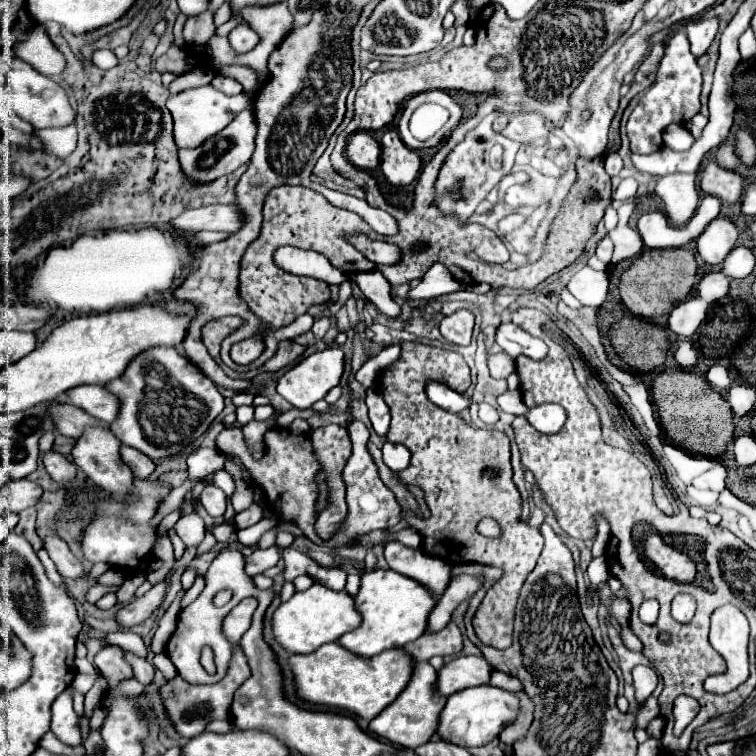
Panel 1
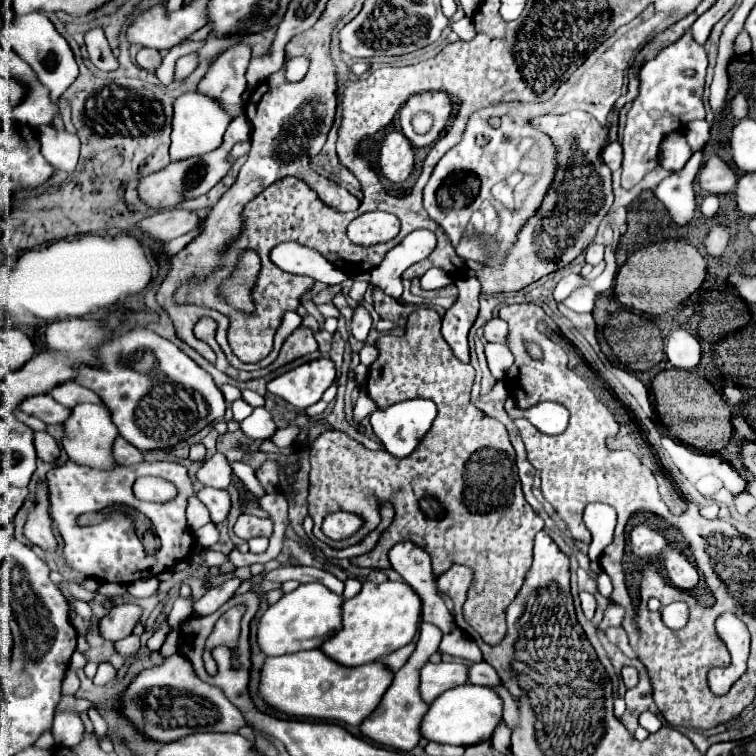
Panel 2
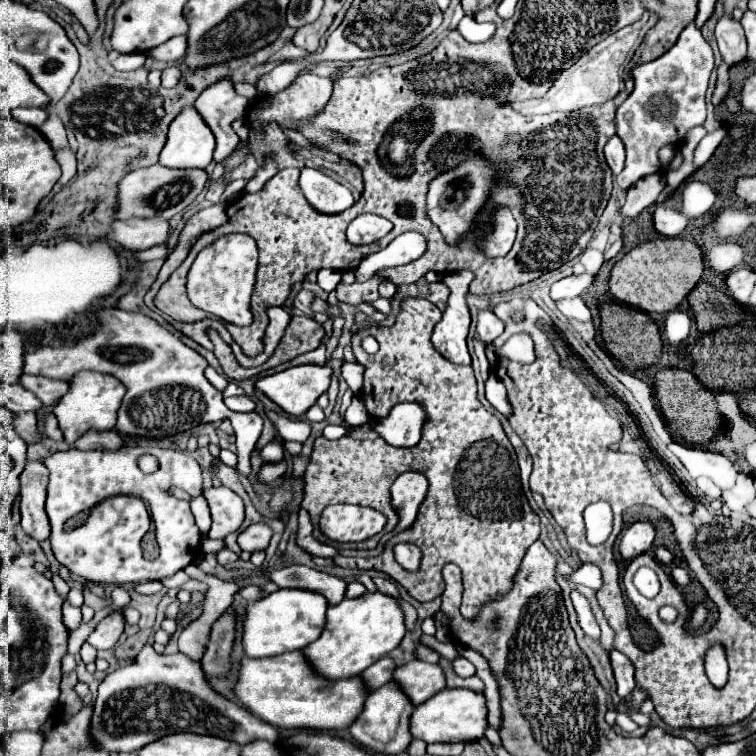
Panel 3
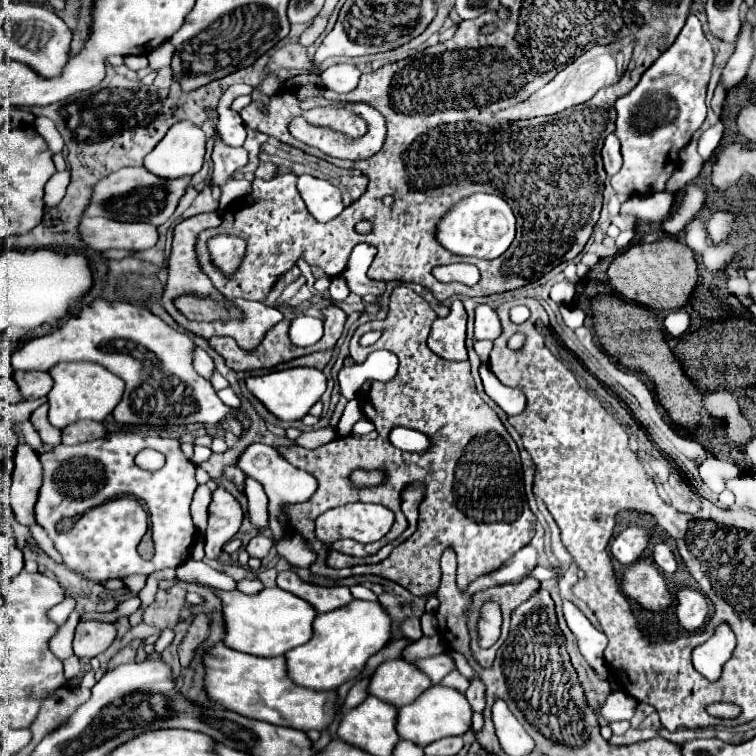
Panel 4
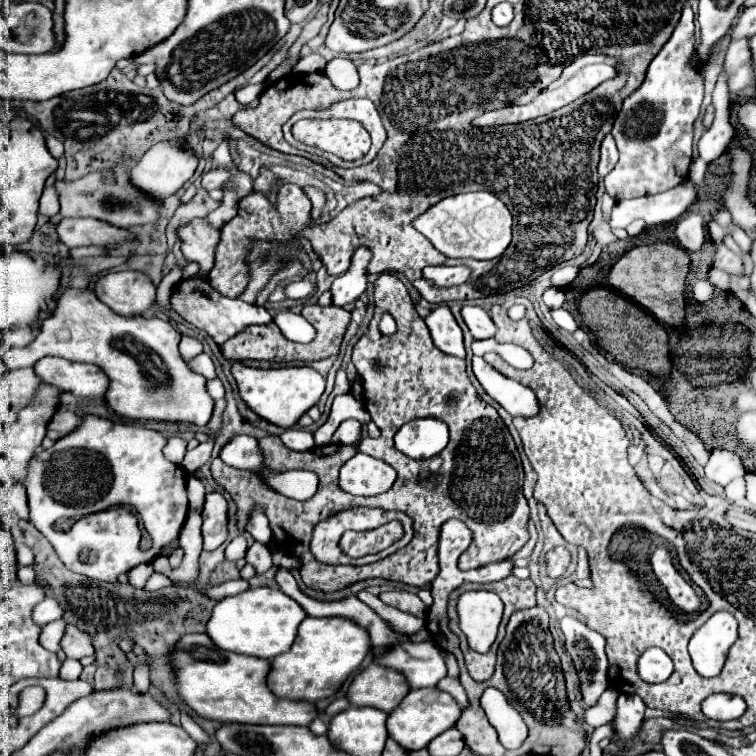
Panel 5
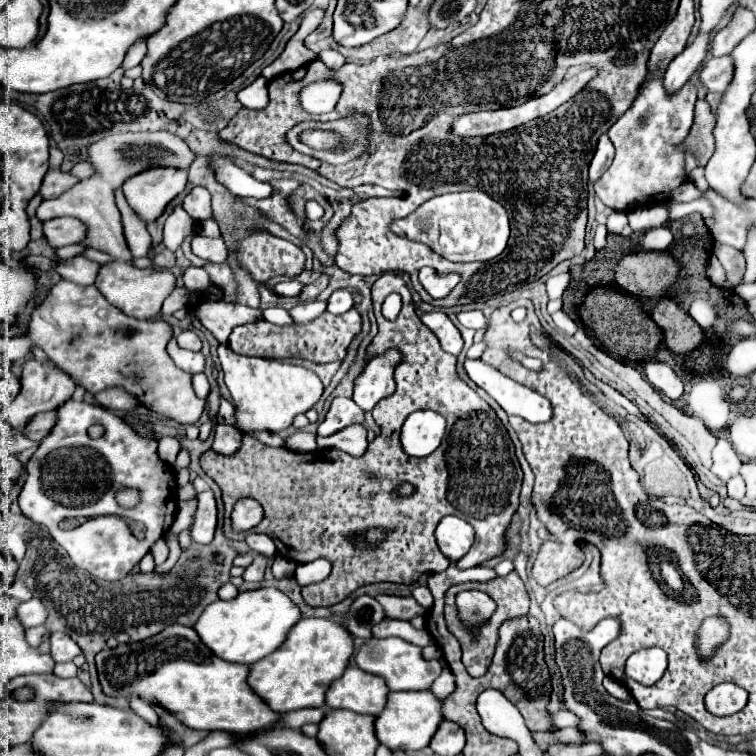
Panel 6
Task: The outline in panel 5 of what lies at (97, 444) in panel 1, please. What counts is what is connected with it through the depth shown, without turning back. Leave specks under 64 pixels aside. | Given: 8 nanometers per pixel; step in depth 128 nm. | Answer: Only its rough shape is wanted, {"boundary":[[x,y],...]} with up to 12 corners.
{"boundary":[[40,358],[36,376],[74,396],[104,398],[94,364]]}

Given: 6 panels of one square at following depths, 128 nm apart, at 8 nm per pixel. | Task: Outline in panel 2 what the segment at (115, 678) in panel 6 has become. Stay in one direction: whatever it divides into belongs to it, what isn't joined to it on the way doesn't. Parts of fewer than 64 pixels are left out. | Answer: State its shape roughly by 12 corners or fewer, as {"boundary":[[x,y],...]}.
{"boundary":[[320,650],[266,658],[258,698],[286,716],[358,726],[394,674]]}

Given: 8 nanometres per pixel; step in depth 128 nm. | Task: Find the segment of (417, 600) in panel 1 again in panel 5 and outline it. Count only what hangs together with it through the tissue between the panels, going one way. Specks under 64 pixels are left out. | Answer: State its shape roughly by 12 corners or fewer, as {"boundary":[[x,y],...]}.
{"boundary":[[306,616],[270,660],[278,698],[316,704],[360,668],[370,638],[342,618]]}

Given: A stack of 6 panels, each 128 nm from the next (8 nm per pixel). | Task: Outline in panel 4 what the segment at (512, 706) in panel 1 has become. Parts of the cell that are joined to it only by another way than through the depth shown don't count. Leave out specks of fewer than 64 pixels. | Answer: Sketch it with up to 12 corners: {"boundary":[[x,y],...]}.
{"boundary":[[430,686],[398,710],[402,740],[428,746],[472,726],[464,694]]}

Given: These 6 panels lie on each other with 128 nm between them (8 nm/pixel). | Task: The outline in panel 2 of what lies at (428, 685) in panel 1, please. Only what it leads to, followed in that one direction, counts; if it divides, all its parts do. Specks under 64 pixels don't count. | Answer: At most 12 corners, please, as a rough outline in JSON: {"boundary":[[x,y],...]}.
{"boundary":[[422,622],[414,654],[394,674],[362,736],[408,752],[428,710],[418,672],[442,632]]}

